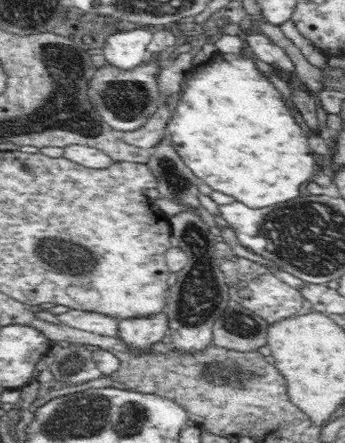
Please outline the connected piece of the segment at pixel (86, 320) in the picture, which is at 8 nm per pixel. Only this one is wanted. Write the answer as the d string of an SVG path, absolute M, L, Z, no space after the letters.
M70 309L68 312L58 314L55 318L69 328L99 334L100 336L113 337L119 334L119 320L97 311Z

